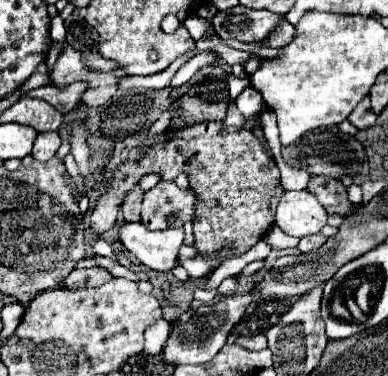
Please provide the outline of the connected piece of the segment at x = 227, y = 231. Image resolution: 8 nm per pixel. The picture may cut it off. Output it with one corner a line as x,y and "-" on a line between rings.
203,121
187,125
175,135
155,135
153,141
145,145
145,151
143,145
145,143
131,149
127,159
113,171
107,191
91,211
91,229
97,235
115,227
119,205
123,205
127,193
147,173
157,173
163,181
175,181
179,173
189,177
189,185
197,199
193,213
193,247
203,257
211,259
221,247
231,247
233,255
241,257
271,229
273,215
269,203
279,185
279,169
263,151
253,131
225,127
221,121

